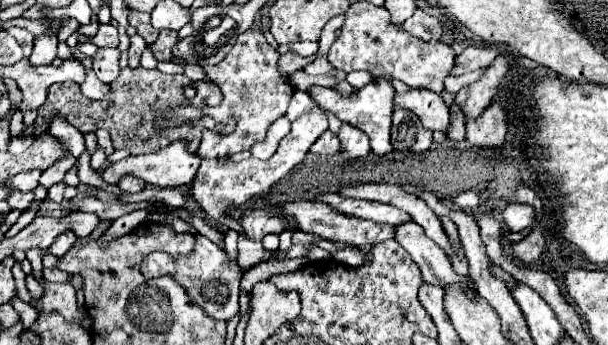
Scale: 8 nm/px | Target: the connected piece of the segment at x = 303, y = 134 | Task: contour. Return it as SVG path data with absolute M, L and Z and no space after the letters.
M316 107L314 111L304 113L302 117L298 117L292 123L290 133L280 141L278 151L268 161L256 161L254 157L250 157L246 161L238 161L238 163L234 163L230 159L202 159L202 165L200 165L194 181L192 181L190 195L206 211L208 217L212 217L218 223L222 223L222 225L238 231L238 265L242 269L249 269L258 263L274 259L275 252L266 250L261 242L244 238L242 227L234 219L226 219L226 213L224 213L226 207L230 207L230 205L242 205L252 195L264 193L268 187L272 187L276 181L280 181L292 167L296 167L298 163L302 163L302 159L306 157L306 153L312 147L312 143L326 129L328 129L328 119L326 119L324 111L320 107Z

